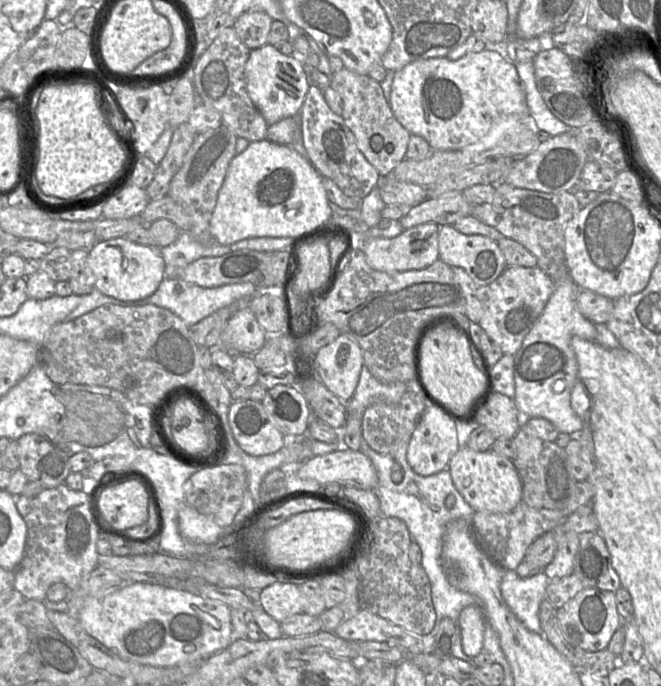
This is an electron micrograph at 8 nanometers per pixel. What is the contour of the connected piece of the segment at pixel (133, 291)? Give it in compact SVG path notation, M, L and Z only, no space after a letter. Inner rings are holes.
M125 237L97 241L89 250L87 264L95 277L95 289L118 300L141 300L152 295L165 279L161 248L150 248Z

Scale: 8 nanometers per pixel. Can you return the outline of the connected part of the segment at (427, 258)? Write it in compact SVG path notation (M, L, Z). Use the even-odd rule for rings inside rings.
M424 223L403 230L394 238L368 237L361 243L368 265L377 271L404 272L420 270L432 265L439 259L438 235L440 226Z

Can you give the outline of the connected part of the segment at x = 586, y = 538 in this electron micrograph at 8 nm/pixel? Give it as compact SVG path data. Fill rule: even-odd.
M583 532L578 536L579 547L572 574L580 579L584 588L616 592L622 587L620 578L600 532Z

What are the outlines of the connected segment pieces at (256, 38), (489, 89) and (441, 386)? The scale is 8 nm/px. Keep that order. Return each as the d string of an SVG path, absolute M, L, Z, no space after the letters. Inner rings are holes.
M247 12L233 23L233 27L240 40L254 50L267 44L273 21L265 12Z
M488 48L455 61L443 57L407 64L394 74L389 104L397 121L411 135L423 137L433 151L455 151L478 142L499 117L530 115L515 66L497 51Z
M447 324L439 325L425 336L420 349L420 368L427 393L459 421L469 419L487 391L485 378L472 361L466 338Z

